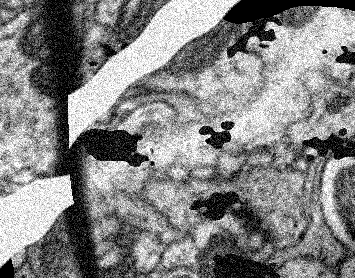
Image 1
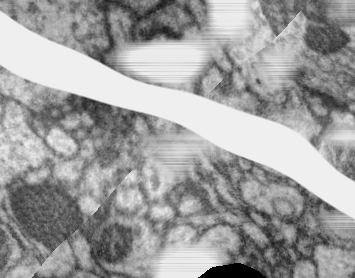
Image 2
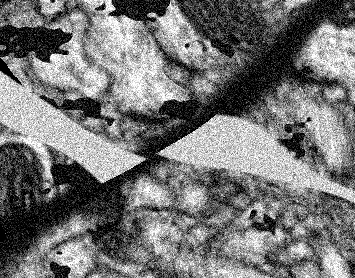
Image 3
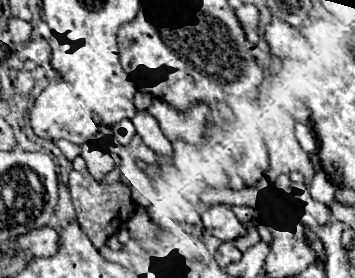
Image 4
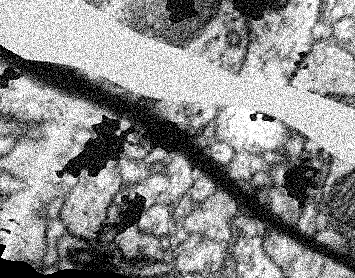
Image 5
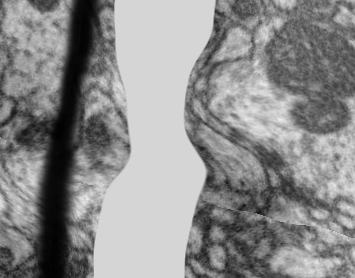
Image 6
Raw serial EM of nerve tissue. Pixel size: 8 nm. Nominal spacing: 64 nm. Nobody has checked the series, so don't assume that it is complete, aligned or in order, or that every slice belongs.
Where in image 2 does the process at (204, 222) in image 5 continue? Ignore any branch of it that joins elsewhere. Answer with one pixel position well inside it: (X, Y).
(128, 199)

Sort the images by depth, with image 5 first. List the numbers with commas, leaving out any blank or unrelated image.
5, 4, 3, 1, 6, 2

